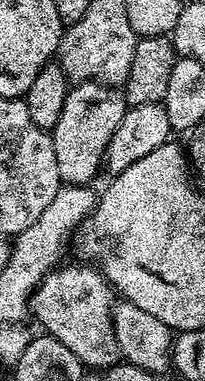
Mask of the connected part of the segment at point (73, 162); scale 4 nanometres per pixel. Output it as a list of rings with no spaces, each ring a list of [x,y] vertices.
[[[95,80],[75,82],[68,87],[65,110],[61,110],[57,126],[50,129],[53,154],[57,154],[57,170],[63,184],[92,183],[91,179],[104,167],[109,138],[113,138],[117,126],[121,126],[128,107],[118,87],[98,84]]]

